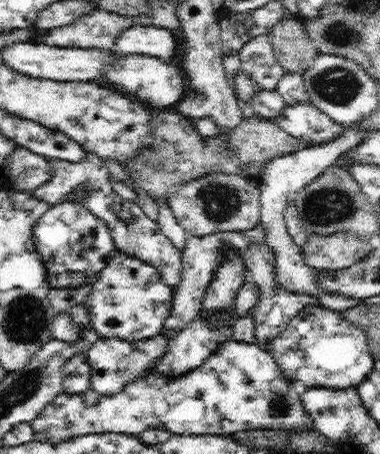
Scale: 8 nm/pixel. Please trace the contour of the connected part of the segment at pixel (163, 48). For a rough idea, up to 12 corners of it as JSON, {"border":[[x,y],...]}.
{"border":[[136,25],[118,35],[116,52],[169,61],[177,39],[168,29]]}

